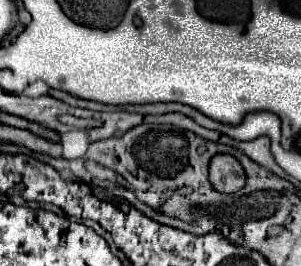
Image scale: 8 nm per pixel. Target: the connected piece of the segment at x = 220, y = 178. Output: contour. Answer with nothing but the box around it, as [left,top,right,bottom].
[210,154,246,194]

